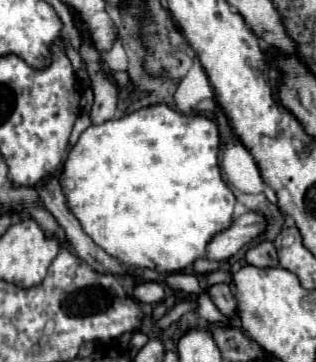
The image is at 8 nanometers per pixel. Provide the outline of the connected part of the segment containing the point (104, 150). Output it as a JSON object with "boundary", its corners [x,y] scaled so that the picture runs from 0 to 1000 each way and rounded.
{"boundary":[[[497,285],[497,290],[472,290],[453,296],[427,312],[408,312],[383,329],[351,329],[332,334],[320,345],[288,345],[275,351],[244,401],[218,417],[212,439],[206,439],[206,467],[193,483],[193,511],[199,511],[199,533],[212,544],[212,566],[231,583],[231,594],[250,605],[263,638],[320,682],[332,688],[351,710],[377,715],[389,732],[415,732],[434,743],[484,743],[497,754],[554,754],[554,749],[585,749],[598,743],[623,715],[642,715],[655,704],[655,677],[668,666],[668,655],[706,644],[706,633],[725,633],[737,616],[737,572],[744,572],[744,539],[737,528],[718,517],[718,506],[699,489],[699,467],[687,450],[687,428],[693,428],[693,406],[699,406],[699,378],[693,378],[693,356],[687,345],[642,323],[642,318],[585,318],[573,307],[541,301],[522,285]]]}

